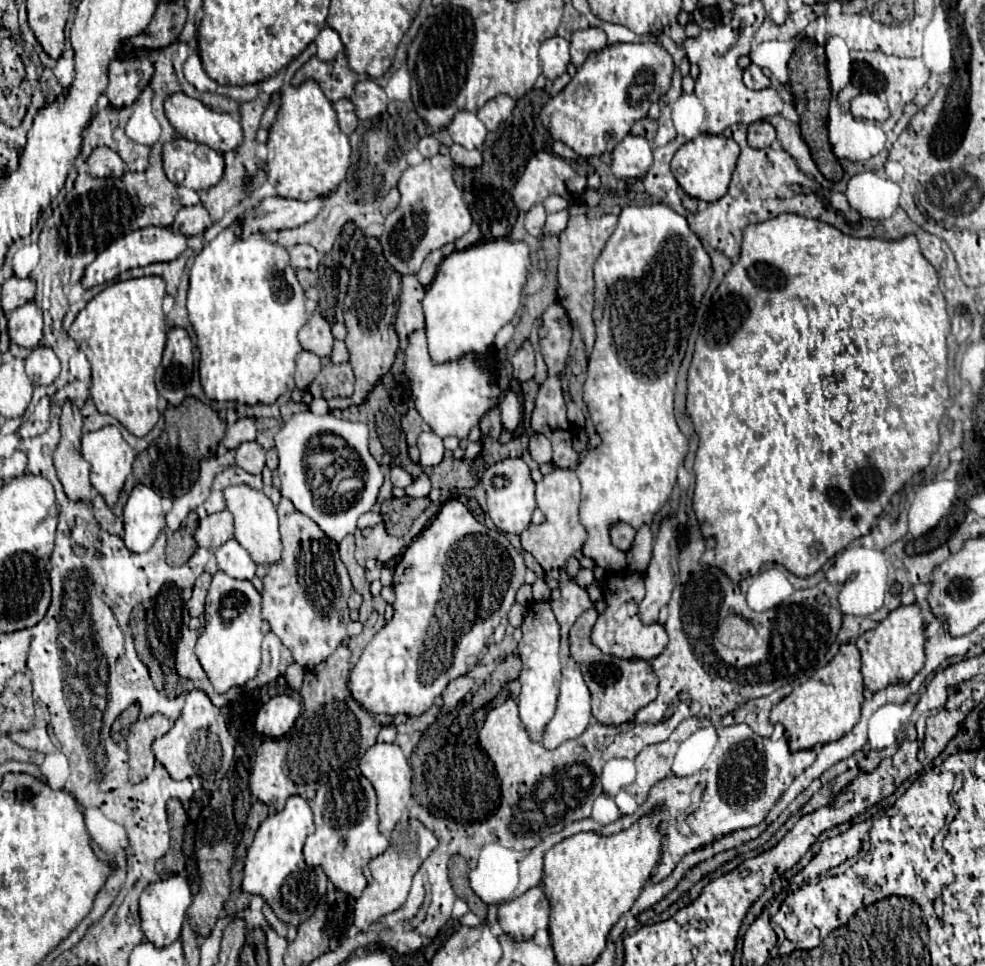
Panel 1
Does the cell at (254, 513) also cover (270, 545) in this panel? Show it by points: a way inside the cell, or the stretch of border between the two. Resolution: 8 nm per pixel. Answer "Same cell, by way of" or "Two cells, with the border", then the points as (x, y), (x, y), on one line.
Same cell, by way of (262, 529)

